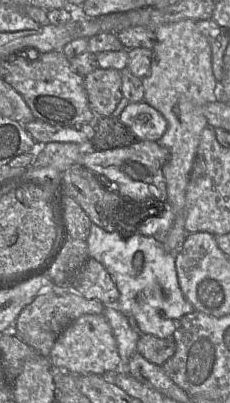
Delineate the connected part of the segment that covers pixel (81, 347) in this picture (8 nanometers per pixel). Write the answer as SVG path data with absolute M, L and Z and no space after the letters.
M85 314L72 321L58 336L49 355L55 370L73 375L104 374L121 369L121 358L116 339L106 317L101 314Z

